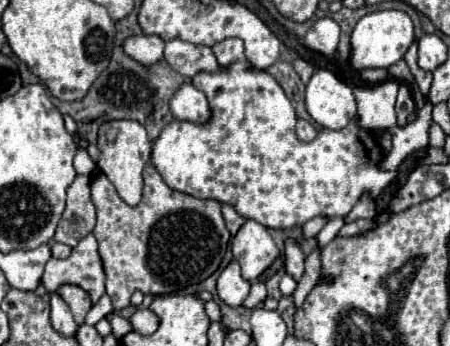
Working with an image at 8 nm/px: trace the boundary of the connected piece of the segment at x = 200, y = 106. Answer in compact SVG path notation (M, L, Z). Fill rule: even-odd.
M182 85L170 101L170 111L180 121L208 123L212 119L212 109L208 107L206 95L194 85Z

